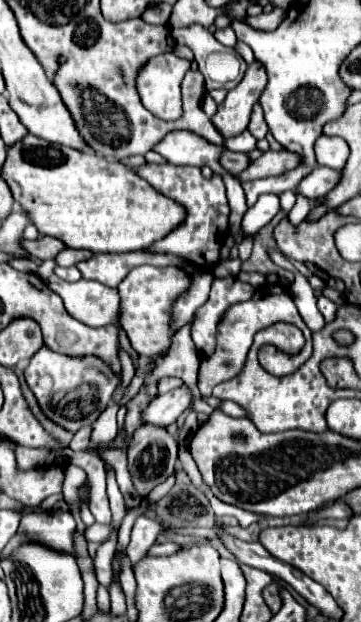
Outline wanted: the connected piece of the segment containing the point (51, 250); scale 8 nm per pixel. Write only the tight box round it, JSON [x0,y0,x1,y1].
[21,236,65,260]

